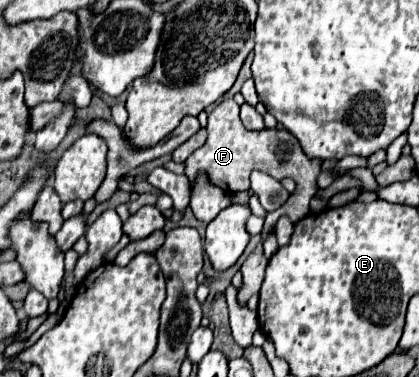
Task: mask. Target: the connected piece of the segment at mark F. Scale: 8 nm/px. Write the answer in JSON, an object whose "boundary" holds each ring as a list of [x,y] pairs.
{"boundary":[[[222,100],[210,114],[208,114],[208,140],[204,146],[200,146],[196,152],[190,154],[190,158],[186,160],[186,176],[190,178],[190,182],[194,184],[194,176],[198,170],[206,170],[210,180],[220,186],[224,192],[238,192],[238,190],[248,190],[250,188],[250,172],[252,170],[264,170],[270,176],[274,176],[276,180],[282,178],[292,178],[296,182],[296,190],[294,194],[284,202],[284,206],[276,212],[270,214],[266,228],[272,230],[278,216],[288,214],[292,222],[298,222],[300,218],[304,218],[310,210],[308,204],[312,200],[312,196],[318,192],[318,176],[322,172],[322,162],[320,160],[312,160],[304,154],[304,150],[300,148],[300,142],[296,140],[296,136],[292,136],[288,130],[248,130],[244,128],[242,120],[240,120],[240,106],[234,100]]]}

